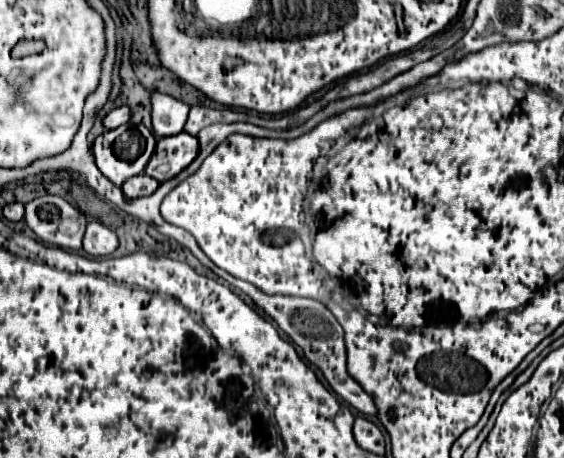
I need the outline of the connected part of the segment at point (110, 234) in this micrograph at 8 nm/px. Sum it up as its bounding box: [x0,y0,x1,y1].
[84,221,118,257]

